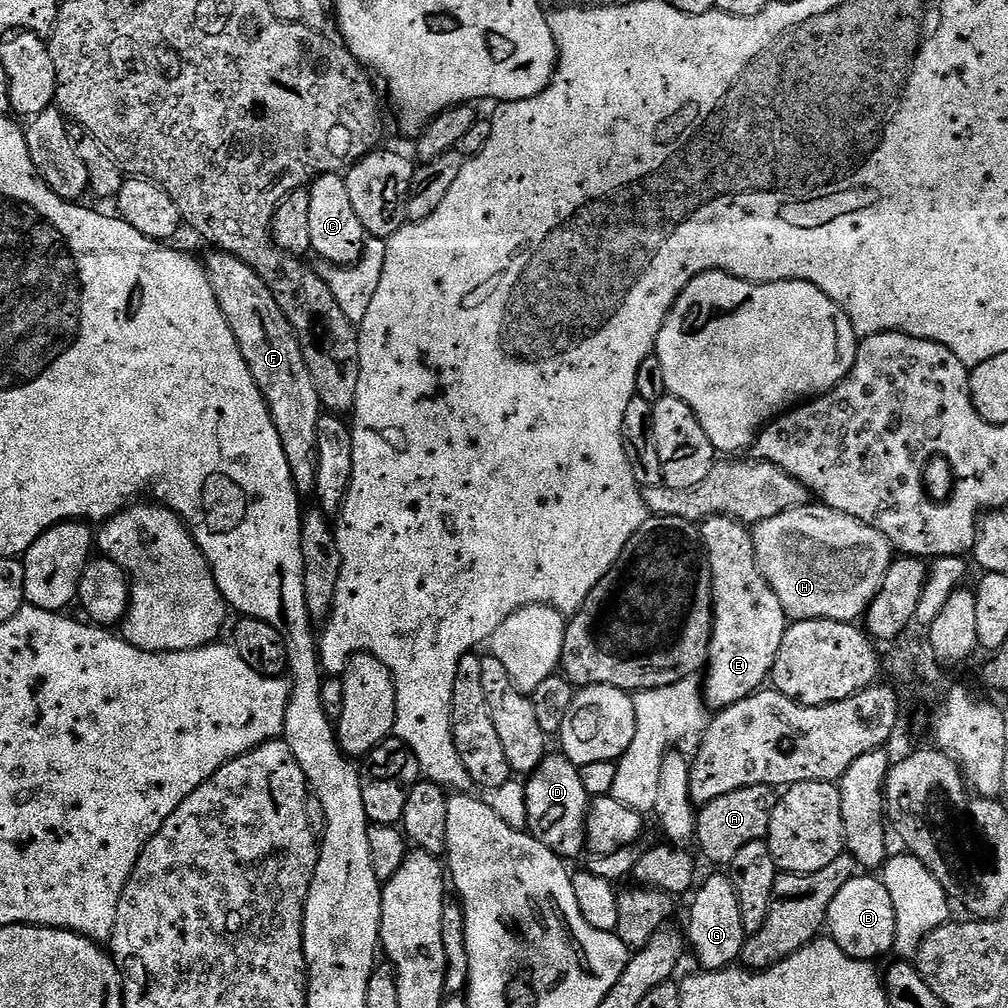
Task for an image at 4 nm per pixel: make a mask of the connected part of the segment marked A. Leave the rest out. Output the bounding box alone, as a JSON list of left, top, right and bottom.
[696,784,777,865]

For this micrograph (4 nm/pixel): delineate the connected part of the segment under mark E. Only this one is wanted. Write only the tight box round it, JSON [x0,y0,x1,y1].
[702,518,790,710]

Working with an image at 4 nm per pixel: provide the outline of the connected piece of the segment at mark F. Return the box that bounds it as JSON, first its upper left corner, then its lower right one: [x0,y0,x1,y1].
[202,250,322,497]

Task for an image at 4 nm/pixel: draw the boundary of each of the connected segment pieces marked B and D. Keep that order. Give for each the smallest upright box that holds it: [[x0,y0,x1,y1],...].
[[826,874,895,962],[523,754,590,862]]

